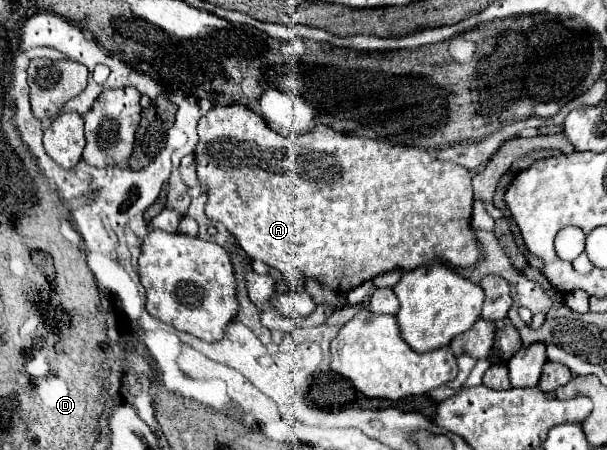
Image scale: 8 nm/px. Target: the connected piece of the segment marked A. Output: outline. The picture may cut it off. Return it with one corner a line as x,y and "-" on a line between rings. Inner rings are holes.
237,103
227,105
227,107
209,109
199,119
197,135
199,135
199,141
195,145
195,173
207,193
205,215
211,221
223,223
225,229
237,237
239,245
243,247
243,251
251,259
261,259
269,267
281,271
281,275
289,283
291,291
295,289
291,283
291,277
295,271
303,273
305,281
315,279
323,289
347,293
347,291
359,287
361,283
373,279
379,273
387,273
387,271
395,271
395,269
405,269
405,271
409,269
411,271
411,269
417,269
417,267
431,263
431,261
443,261
443,263
451,263
455,267
473,267
483,257
481,247
479,247
475,233
471,229
471,205
473,205
471,177
473,175
471,175
471,171
467,171
459,165
437,161
435,153
441,149
399,147
399,145
391,145
387,141
373,141
373,139
363,139
363,137
349,135
349,133
337,133
327,125
317,125
311,133
305,133
305,135
281,135
281,133
275,133
273,129
269,129
267,123
257,113
253,113
245,105
237,105
-
313,133
317,133
317,137
321,137
321,141
309,141
309,137
313,137

